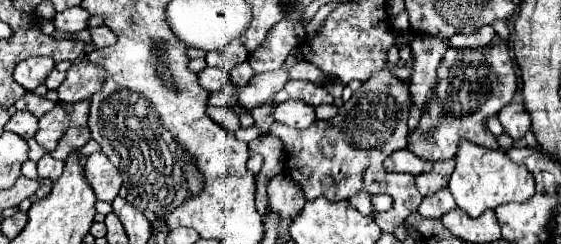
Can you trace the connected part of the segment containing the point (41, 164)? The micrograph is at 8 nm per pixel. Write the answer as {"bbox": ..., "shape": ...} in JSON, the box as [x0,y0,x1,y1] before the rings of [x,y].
{"bbox":[38,153,64,181],"shape":[[[44,153],[44,157],[38,161],[38,175],[40,175],[42,179],[52,179],[52,181],[56,181],[56,179],[62,175],[62,169],[64,169],[64,161],[52,159],[50,153]]]}

